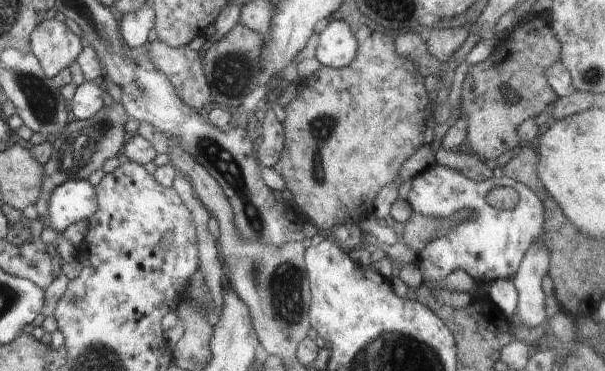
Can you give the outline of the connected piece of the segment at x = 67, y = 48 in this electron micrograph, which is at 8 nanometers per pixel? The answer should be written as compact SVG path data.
M53 18L43 21L33 29L31 47L31 53L37 57L44 75L54 79L77 60L85 44L63 21Z

